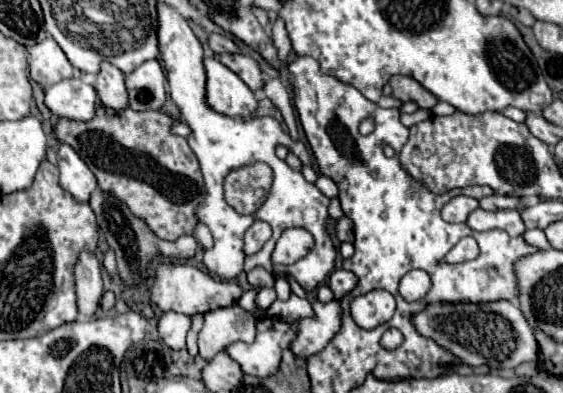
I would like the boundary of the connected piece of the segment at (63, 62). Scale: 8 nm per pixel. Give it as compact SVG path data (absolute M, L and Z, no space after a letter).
M45 38L29 46L29 72L37 84L47 88L49 84L71 78L73 66L61 46L53 38Z

